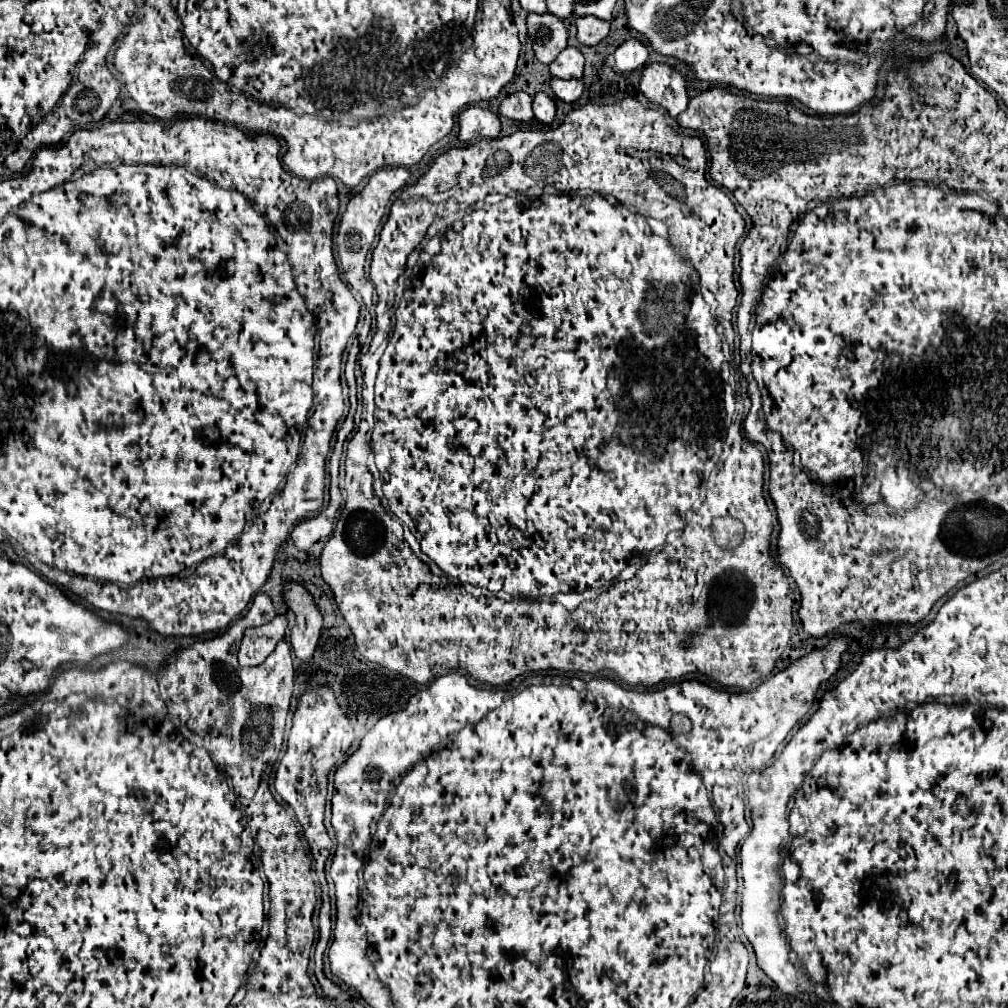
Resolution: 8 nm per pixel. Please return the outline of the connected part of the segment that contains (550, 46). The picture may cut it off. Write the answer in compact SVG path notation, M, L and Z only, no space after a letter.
M551 13L529 15L527 17L529 37L535 51L535 57L541 63L553 63L557 55L567 47L567 29L561 19Z

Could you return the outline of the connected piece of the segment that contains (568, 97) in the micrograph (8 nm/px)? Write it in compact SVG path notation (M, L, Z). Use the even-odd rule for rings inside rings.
M551 79L549 85L551 85L555 97L565 103L577 101L583 93L583 81L577 81L577 79Z

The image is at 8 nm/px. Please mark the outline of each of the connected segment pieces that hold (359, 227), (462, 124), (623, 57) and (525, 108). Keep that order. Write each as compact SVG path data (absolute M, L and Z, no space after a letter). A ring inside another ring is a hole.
M397 167L397 169L385 169L385 171L377 171L377 175L371 175L369 183L365 185L363 191L355 193L347 205L347 211L341 217L339 223L339 231L337 231L337 255L343 267L343 275L347 285L355 291L355 293L369 293L371 291L371 283L365 277L365 261L371 249L377 229L381 225L381 219L385 215L385 207L391 201L391 195L395 191L399 191L401 187L405 187L411 179L411 171L405 167Z
M469 107L459 115L459 135L457 139L467 143L475 139L495 139L501 131L499 115L489 109Z
M627 39L615 51L615 63L621 73L631 73L647 63L647 47L637 39Z
M519 91L513 93L509 97L503 99L503 103L499 105L499 115L513 119L513 121L521 121L521 123L529 123L533 119L533 111L531 111L531 95Z

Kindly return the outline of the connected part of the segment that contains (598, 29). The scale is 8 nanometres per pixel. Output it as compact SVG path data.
M591 15L579 17L575 25L577 25L579 43L581 45L589 45L589 47L601 43L609 35L609 27L611 27L609 21L601 21L601 19L591 17Z

